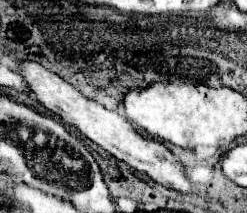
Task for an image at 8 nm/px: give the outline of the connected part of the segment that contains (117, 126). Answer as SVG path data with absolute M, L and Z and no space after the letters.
M22 60L18 64L18 74L28 82L28 90L30 94L52 114L58 116L64 124L72 124L74 128L78 128L86 138L90 138L94 144L98 144L100 148L104 148L108 154L112 154L116 160L122 160L126 164L130 164L132 168L146 172L150 178L158 180L164 186L170 186L178 192L192 192L188 180L184 178L184 172L178 164L172 162L172 152L162 146L160 142L152 142L142 138L134 126L124 118L118 116L116 112L106 110L104 106L100 106L98 102L92 102L88 98L84 98L74 86L70 86L68 82L64 82L60 76L56 76L54 72L46 70L44 66L40 66L38 62L32 60Z

